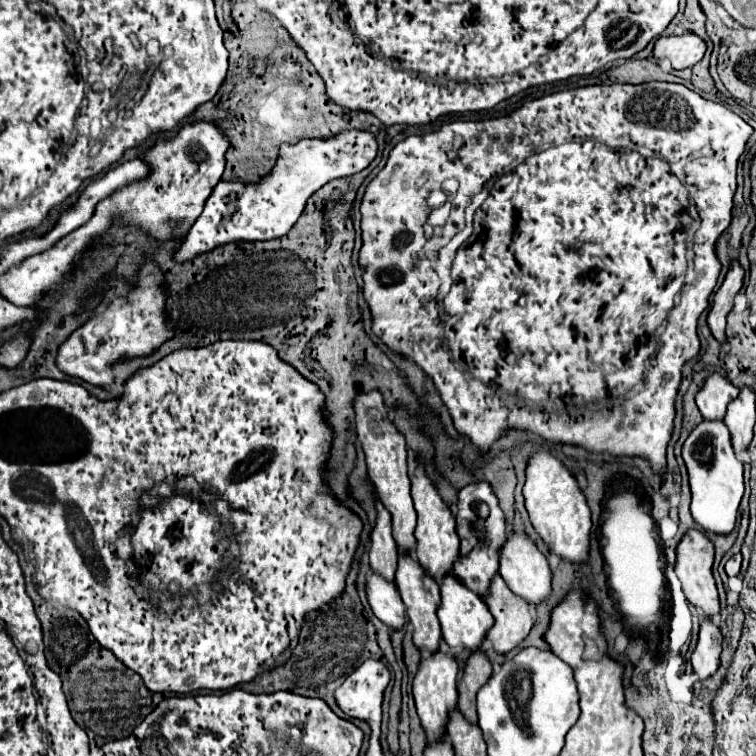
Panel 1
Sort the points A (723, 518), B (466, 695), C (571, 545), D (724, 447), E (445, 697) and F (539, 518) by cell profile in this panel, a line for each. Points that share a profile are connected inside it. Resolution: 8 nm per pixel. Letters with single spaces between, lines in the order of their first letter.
A D
B
C F
E

